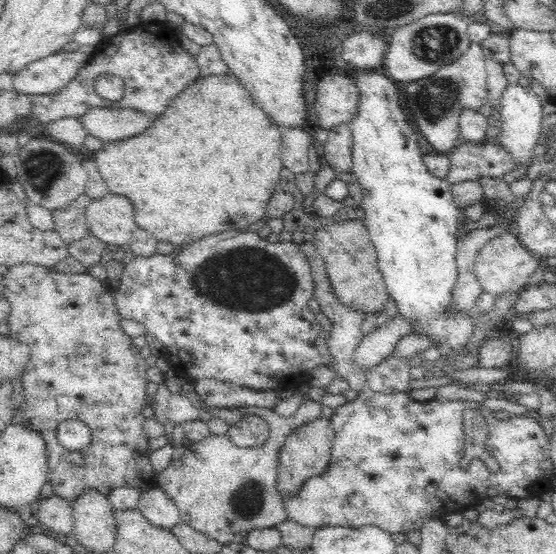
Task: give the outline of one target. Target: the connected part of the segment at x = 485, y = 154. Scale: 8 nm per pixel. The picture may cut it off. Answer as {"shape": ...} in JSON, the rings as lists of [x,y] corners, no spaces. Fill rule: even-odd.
{"shape":[[[460,141],[445,153],[451,161],[451,170],[443,181],[455,184],[479,178],[502,178],[506,172],[517,168],[511,155],[496,141],[483,143]]]}

